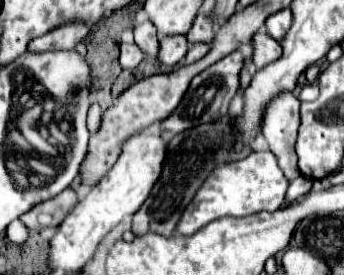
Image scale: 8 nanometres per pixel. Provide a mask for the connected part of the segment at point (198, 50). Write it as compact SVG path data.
M195 42L195 44L191 44L191 46L189 46L189 52L187 52L187 56L185 56L185 64L197 62L197 60L203 58L207 52L209 52L209 44L205 44L205 42Z

